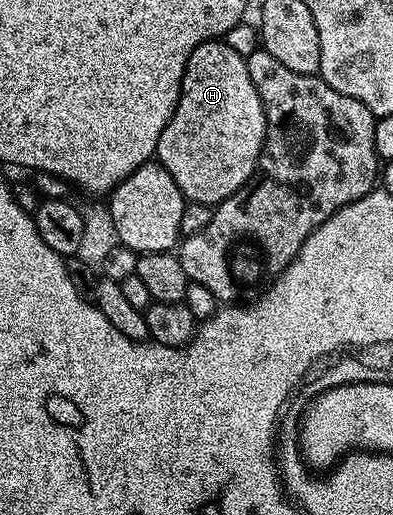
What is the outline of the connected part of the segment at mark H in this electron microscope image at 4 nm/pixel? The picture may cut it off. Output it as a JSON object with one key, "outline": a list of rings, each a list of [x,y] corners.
{"outline":[[[226,41],[203,43],[190,53],[190,61],[186,61],[178,105],[166,129],[162,129],[162,137],[158,137],[155,158],[164,166],[166,173],[174,177],[174,185],[178,185],[187,202],[215,205],[245,186],[252,174],[257,174],[267,128],[258,89],[254,81],[250,81],[247,58],[234,53]]]}

